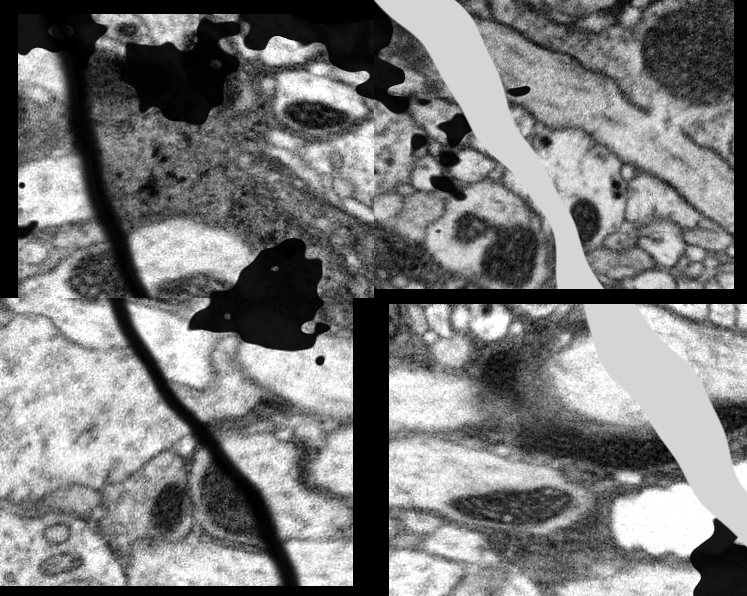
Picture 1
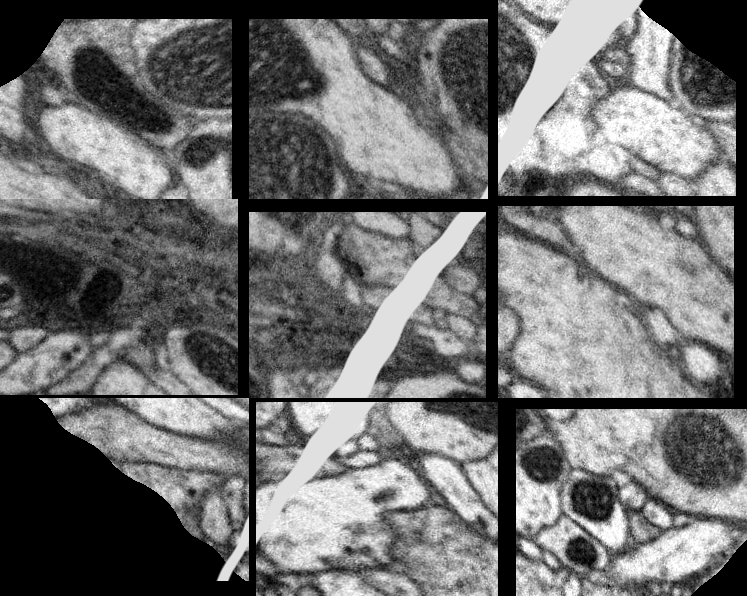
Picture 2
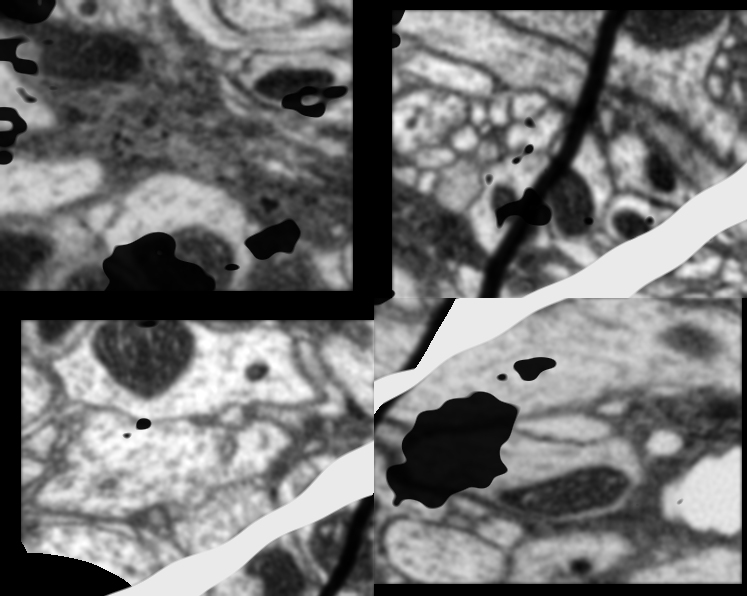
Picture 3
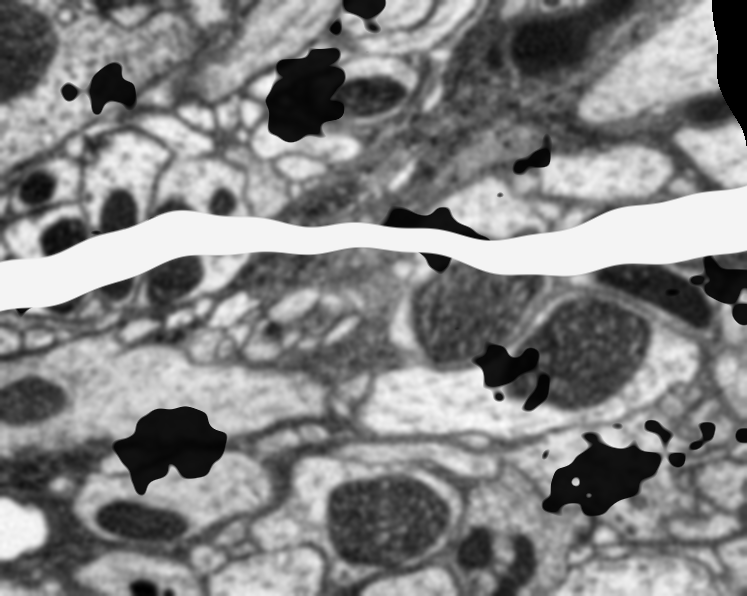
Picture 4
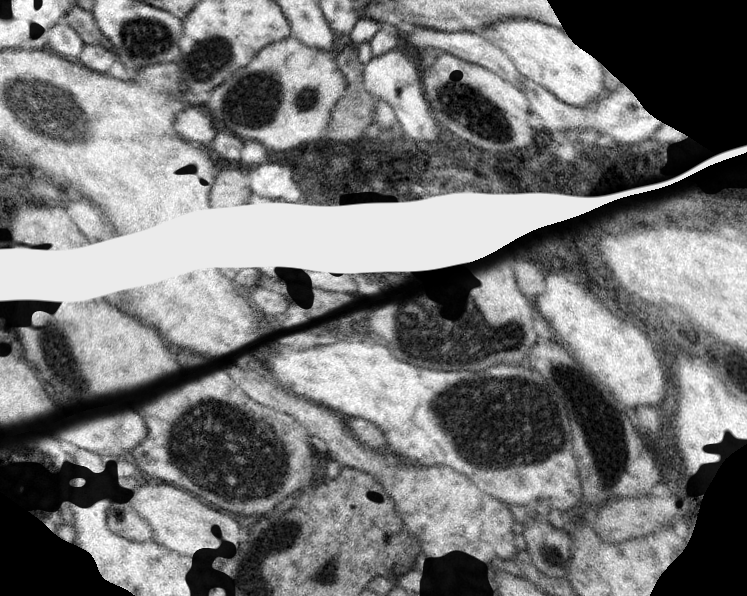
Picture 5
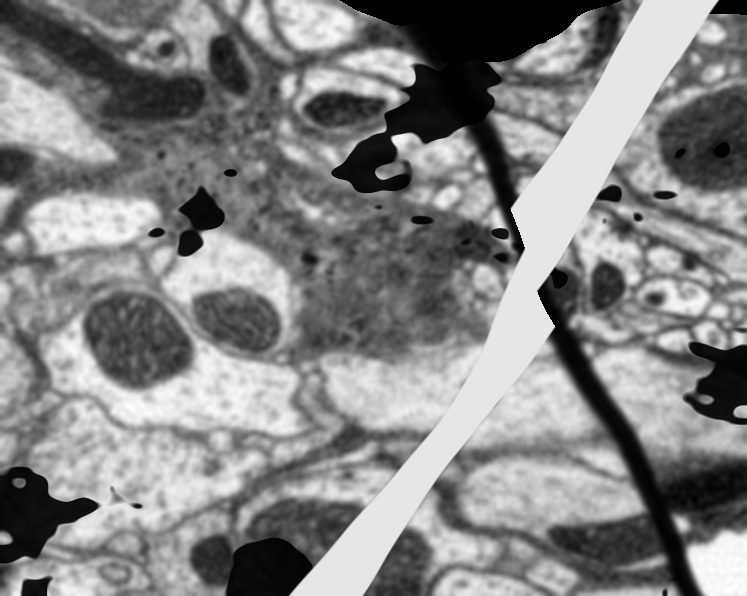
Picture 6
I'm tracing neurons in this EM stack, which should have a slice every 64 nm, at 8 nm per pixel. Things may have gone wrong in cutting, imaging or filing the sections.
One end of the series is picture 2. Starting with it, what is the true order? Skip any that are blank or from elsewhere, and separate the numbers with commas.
2, 5, 4, 3, 6, 1

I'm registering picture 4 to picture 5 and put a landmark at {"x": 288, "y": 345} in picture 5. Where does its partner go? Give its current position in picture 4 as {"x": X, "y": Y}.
{"x": 336, "y": 399}

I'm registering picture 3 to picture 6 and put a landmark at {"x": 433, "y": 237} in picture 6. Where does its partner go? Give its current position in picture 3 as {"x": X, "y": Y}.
{"x": 415, "y": 228}

